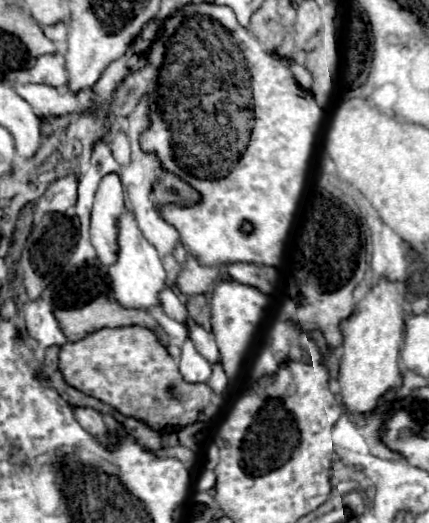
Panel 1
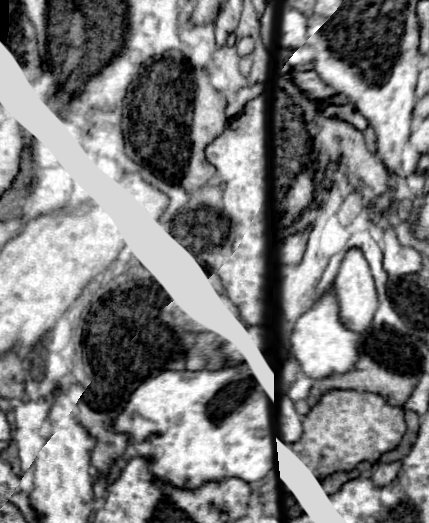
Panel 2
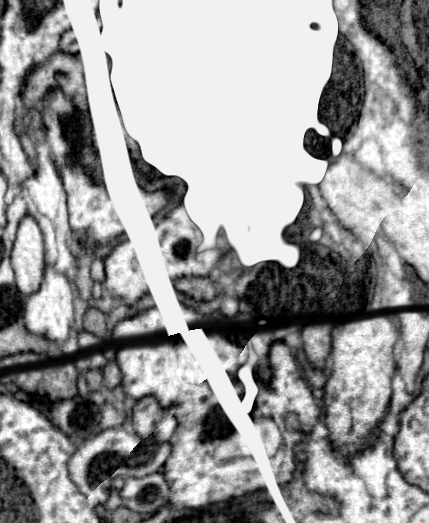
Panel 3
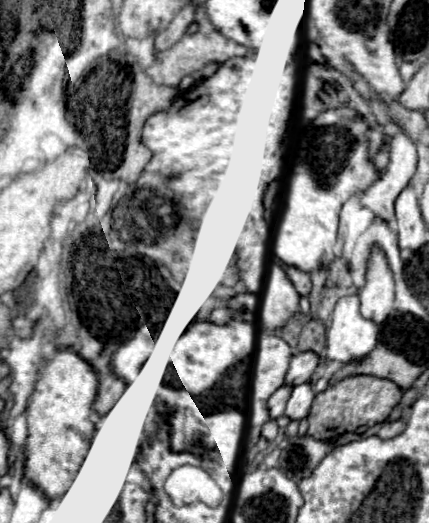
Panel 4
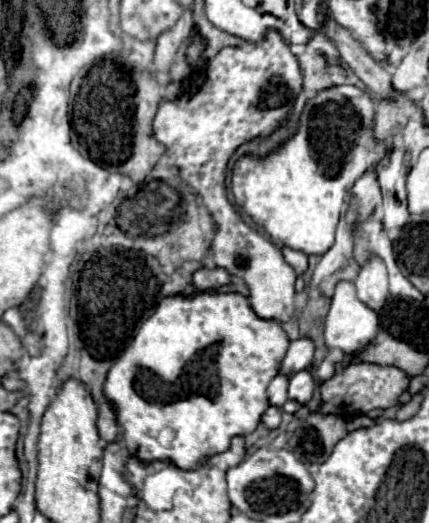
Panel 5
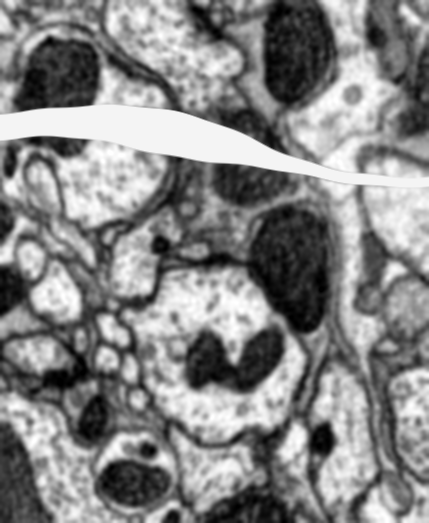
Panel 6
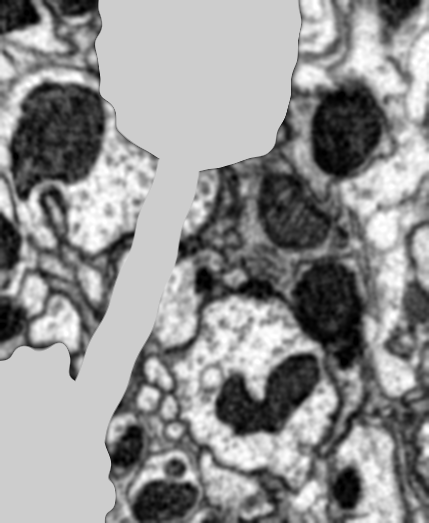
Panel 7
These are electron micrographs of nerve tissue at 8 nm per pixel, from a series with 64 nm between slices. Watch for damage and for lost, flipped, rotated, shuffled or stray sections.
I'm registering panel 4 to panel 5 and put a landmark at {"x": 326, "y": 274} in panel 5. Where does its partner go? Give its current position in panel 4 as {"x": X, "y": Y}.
{"x": 331, "y": 294}

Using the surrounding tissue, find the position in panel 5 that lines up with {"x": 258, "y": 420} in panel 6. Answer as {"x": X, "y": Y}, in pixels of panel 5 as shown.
{"x": 152, "y": 453}

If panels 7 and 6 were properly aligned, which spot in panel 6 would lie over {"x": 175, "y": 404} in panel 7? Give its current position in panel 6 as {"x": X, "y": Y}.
{"x": 138, "y": 371}

